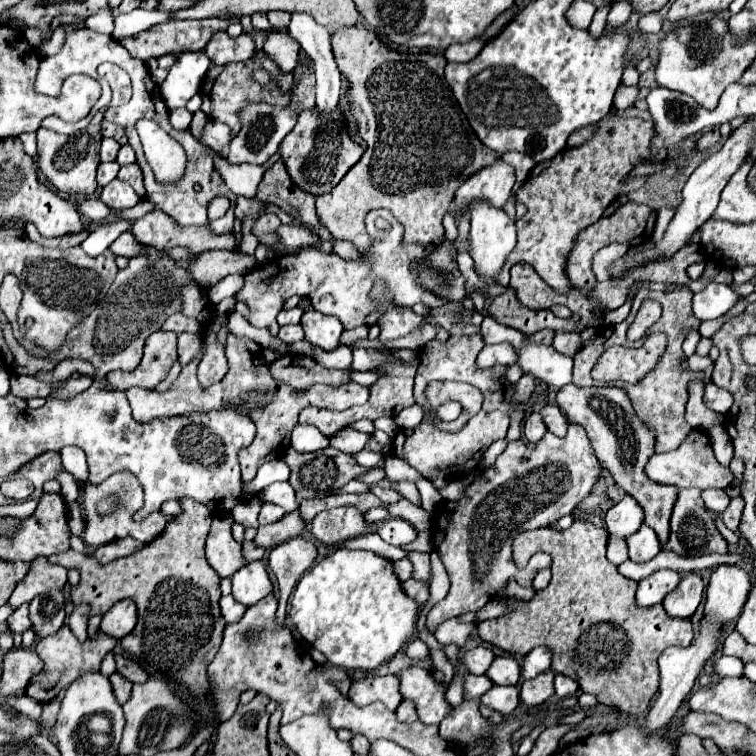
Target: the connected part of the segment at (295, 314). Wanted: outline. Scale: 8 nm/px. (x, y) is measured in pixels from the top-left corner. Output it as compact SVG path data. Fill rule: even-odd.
M292 308L292 310L282 310L278 314L278 324L280 326L286 326L286 324L300 324L300 318L302 318L304 310L302 308Z

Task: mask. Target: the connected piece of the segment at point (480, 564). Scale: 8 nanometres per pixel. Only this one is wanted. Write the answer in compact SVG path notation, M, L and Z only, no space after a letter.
M570 423L564 438L546 432L534 448L522 440L510 442L498 460L482 470L482 478L464 490L460 500L442 500L432 514L432 542L450 578L450 590L442 602L428 610L426 628L434 632L448 618L476 612L476 606L490 602L508 580L532 586L534 576L552 566L552 558L546 552L536 552L526 568L518 568L512 560L512 540L524 530L554 524L570 514L590 494L598 478L600 462L594 458L586 430Z

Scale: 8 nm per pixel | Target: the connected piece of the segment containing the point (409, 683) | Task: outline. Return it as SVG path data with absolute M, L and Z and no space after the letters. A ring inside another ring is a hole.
M410 666L400 670L400 694L410 698L418 706L418 720L424 724L440 724L450 712L450 704L444 698L444 688L424 668Z

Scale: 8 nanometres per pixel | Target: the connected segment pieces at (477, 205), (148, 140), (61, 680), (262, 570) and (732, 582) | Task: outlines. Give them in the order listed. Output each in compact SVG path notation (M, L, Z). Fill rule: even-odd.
M488 200L474 202L470 206L470 218L472 218L472 230L470 230L472 250L470 250L470 256L474 258L476 274L484 282L494 282L494 278L500 274L502 264L506 262L506 256L516 246L516 226L514 226L514 220L510 220L502 208L492 206Z
M142 120L136 128L144 146L146 160L154 170L158 182L176 182L176 178L180 178L186 168L186 154L182 146L174 138L170 138L160 126L156 126L156 122Z
M64 624L54 636L44 638L44 640L40 640L40 642L36 644L36 652L38 652L38 656L42 658L44 667L42 668L42 672L36 674L36 676L30 680L30 684L28 684L28 688L26 688L26 694L28 694L30 698L34 698L36 702L42 702L42 704L46 704L46 702L58 698L60 692L62 692L70 682L74 682L78 676L82 676L84 672L100 671L103 658L107 653L114 650L116 642L118 642L118 640L114 640L114 638L98 630L95 639L91 640L88 638L86 642L80 643L78 642L78 638L72 634L72 630L68 628L68 624Z
M260 560L246 564L232 576L232 596L236 602L254 606L268 594L272 594L272 582L266 566Z
M722 564L718 566L706 588L706 614L716 620L722 628L728 626L730 620L738 618L742 612L742 604L746 602L750 592L750 576L738 566Z

